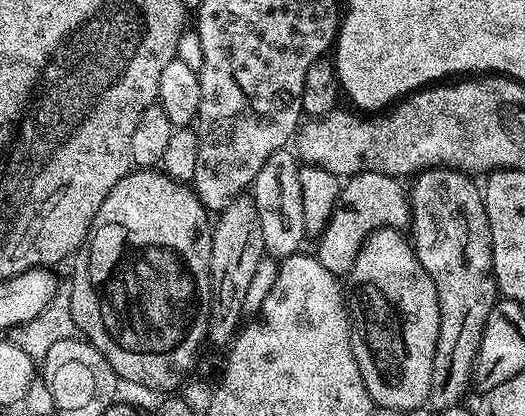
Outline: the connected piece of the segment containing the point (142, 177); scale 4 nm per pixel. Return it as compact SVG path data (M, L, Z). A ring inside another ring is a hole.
M134 168L130 170L111 192L107 192L107 200L99 208L99 212L93 217L93 223L85 236L85 243L72 255L73 283L67 287L69 295L69 307L71 316L75 320L78 331L83 335L84 341L89 342L111 364L111 368L117 374L122 383L134 382L145 390L169 390L165 392L177 392L185 382L185 377L193 370L197 362L197 349L201 341L206 341L209 333L209 311L211 309L211 279L209 277L209 261L211 260L211 225L210 211L197 198L186 183L176 182L171 175L157 168Z

